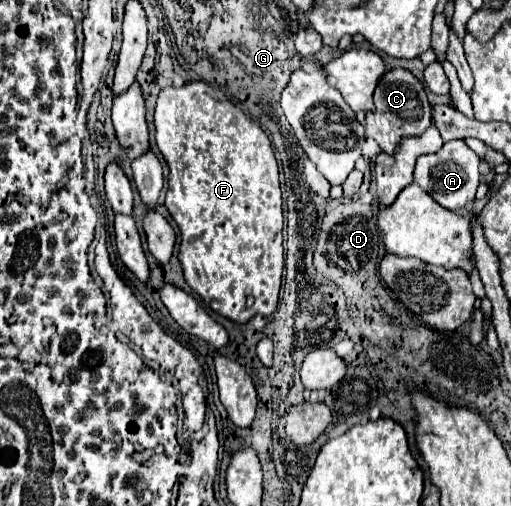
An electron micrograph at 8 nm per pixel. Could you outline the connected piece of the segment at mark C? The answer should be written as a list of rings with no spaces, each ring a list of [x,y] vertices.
[[[390,69],[378,83],[376,93],[374,93],[374,113],[372,119],[368,121],[368,133],[376,139],[380,149],[384,153],[394,153],[396,145],[400,143],[402,137],[410,135],[420,135],[424,129],[432,125],[432,107],[426,99],[426,91],[422,83],[406,69]]]

